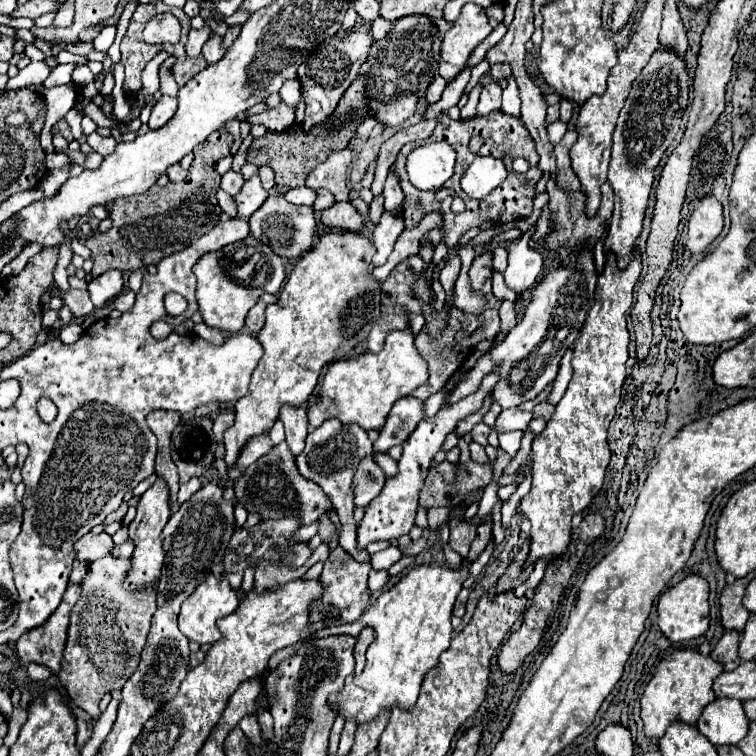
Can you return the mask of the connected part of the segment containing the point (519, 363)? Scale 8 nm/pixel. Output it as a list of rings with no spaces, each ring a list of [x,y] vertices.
[[[582,250],[570,266],[548,272],[546,278],[534,288],[532,302],[528,304],[524,318],[508,332],[500,344],[478,358],[478,362],[466,372],[464,380],[460,380],[460,384],[456,384],[456,388],[450,392],[448,404],[454,404],[458,398],[476,392],[476,388],[480,388],[480,380],[488,372],[498,374],[494,398],[500,400],[502,408],[534,400],[546,388],[546,384],[556,378],[560,358],[570,348],[570,344],[574,344],[576,336],[580,336],[588,308],[592,308],[596,278],[598,274],[594,268],[592,250]]]

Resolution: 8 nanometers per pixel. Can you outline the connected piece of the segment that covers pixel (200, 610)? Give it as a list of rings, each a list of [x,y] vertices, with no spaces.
[[[210,574],[182,604],[180,616],[178,616],[178,626],[182,630],[182,634],[188,640],[194,640],[198,644],[214,644],[216,640],[220,640],[220,632],[216,626],[218,618],[226,618],[228,614],[232,614],[238,606],[238,596],[236,592],[230,588],[228,580],[224,576],[214,576]]]

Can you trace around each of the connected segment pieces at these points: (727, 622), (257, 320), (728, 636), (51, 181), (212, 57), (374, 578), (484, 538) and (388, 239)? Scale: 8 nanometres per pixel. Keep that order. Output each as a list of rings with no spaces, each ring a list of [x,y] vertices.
[[[738,578],[730,586],[726,586],[720,596],[720,616],[722,616],[722,626],[726,630],[742,632],[746,626],[750,612],[742,606],[744,588],[746,588],[744,578]]]
[[[264,294],[264,296],[260,296],[260,300],[250,308],[250,312],[248,312],[248,316],[246,316],[246,326],[248,326],[248,330],[250,330],[252,334],[258,334],[258,332],[262,330],[262,326],[264,326],[264,310],[266,310],[268,304],[272,304],[272,302],[276,302],[276,300],[278,300],[276,294]]]
[[[724,632],[724,636],[714,646],[714,650],[712,650],[710,656],[714,660],[722,662],[724,664],[724,670],[734,670],[740,664],[738,642],[740,642],[740,634],[738,632]]]
[[[62,168],[62,170],[52,170],[48,172],[48,176],[44,176],[44,180],[40,182],[42,190],[44,190],[44,196],[54,196],[58,192],[58,188],[68,180],[68,168]]]
[[[212,36],[204,46],[202,46],[202,58],[208,64],[216,64],[218,60],[222,60],[224,56],[224,48],[220,44],[220,36]]]
[[[370,570],[370,578],[368,578],[368,586],[370,592],[378,592],[386,586],[386,582],[390,580],[390,574],[386,570]]]
[[[482,522],[478,526],[478,534],[476,534],[474,542],[472,542],[472,548],[470,548],[470,554],[468,554],[466,560],[474,562],[482,554],[482,550],[488,546],[490,540],[492,540],[492,524],[490,522]]]
[[[392,212],[382,214],[382,218],[380,218],[380,222],[372,234],[372,242],[376,246],[376,256],[372,260],[374,266],[386,264],[386,260],[394,248],[394,242],[402,234],[402,230],[404,230],[404,218],[402,216],[394,216]]]

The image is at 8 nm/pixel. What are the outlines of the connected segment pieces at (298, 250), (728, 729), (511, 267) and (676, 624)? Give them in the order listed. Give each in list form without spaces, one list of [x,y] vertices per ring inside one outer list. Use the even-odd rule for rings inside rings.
[[[270,196],[264,202],[264,208],[258,208],[250,216],[250,234],[258,238],[262,244],[268,244],[274,252],[278,252],[278,256],[288,260],[296,260],[312,248],[314,232],[316,232],[316,222],[314,222],[312,206],[290,204],[286,202],[284,196]]]
[[[716,698],[704,708],[696,726],[714,746],[724,746],[738,744],[748,734],[750,720],[746,718],[742,700]]]
[[[536,224],[522,235],[520,240],[514,240],[510,244],[508,252],[508,268],[504,272],[506,286],[514,290],[518,296],[522,296],[526,290],[530,290],[542,270],[542,256],[536,250],[528,248],[528,241],[536,229]]]
[[[690,574],[676,586],[668,588],[658,600],[658,626],[666,638],[672,642],[688,642],[702,636],[710,624],[710,606],[708,606],[710,586],[708,580],[700,574]]]

